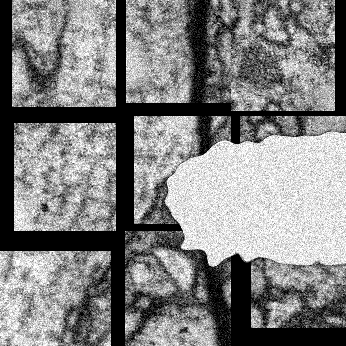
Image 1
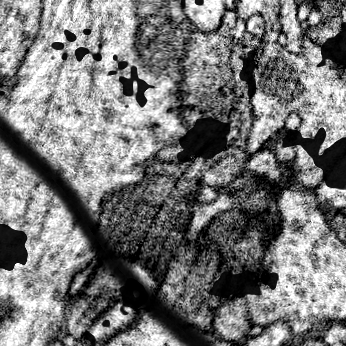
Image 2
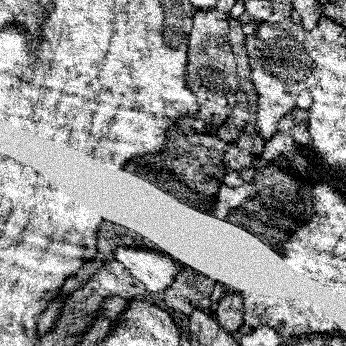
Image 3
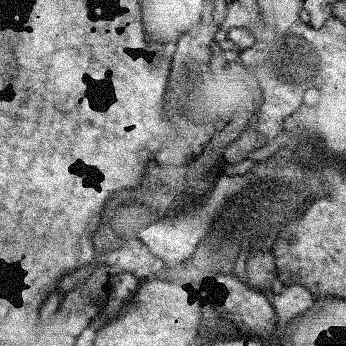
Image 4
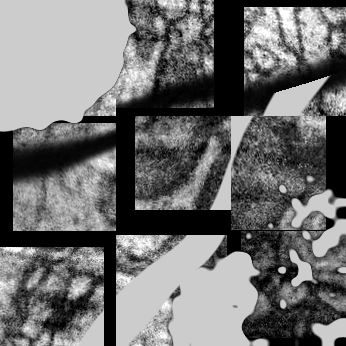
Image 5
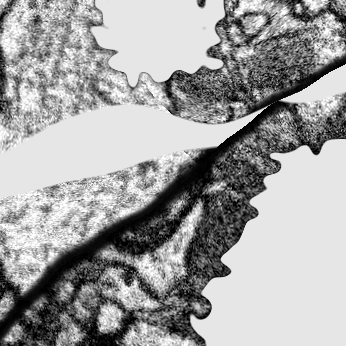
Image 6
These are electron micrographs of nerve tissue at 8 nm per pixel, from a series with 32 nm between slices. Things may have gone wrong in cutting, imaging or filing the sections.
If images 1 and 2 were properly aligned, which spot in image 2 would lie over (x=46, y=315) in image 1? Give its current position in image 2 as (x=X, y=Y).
(x=51, y=278)

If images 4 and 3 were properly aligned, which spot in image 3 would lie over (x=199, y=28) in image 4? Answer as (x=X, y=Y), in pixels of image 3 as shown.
(x=215, y=2)

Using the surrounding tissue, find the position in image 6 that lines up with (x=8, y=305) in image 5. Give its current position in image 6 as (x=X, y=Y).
(x=41, y=318)

